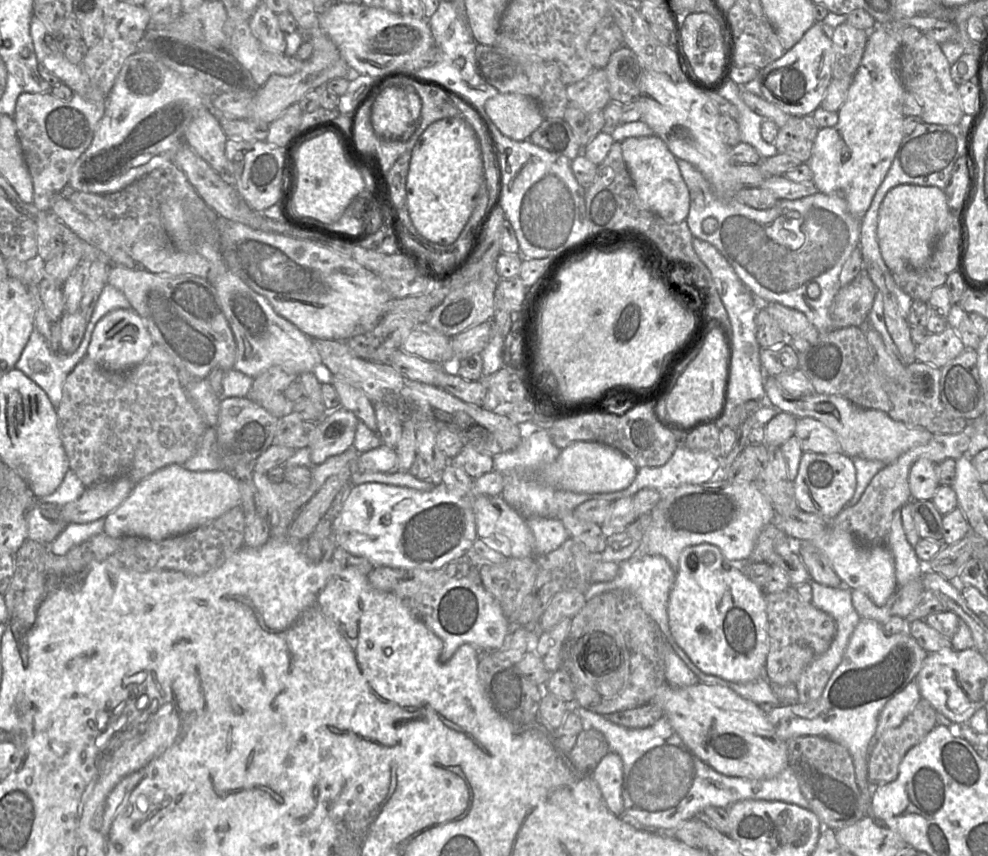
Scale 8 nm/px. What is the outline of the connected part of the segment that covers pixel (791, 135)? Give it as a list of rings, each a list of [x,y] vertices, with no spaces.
[[[812,115],[791,116],[779,129],[773,144],[779,153],[786,153],[798,158],[801,163],[807,163],[819,129]]]

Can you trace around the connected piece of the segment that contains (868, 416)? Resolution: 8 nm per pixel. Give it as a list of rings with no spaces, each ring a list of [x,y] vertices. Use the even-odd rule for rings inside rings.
[[[768,376],[765,379],[765,393],[779,410],[797,418],[814,418],[833,430],[842,452],[850,457],[879,460],[889,464],[911,448],[929,442],[934,436],[926,429],[910,427],[892,419],[884,411],[859,407],[841,396],[814,393],[806,397],[793,397],[780,388],[775,377]]]

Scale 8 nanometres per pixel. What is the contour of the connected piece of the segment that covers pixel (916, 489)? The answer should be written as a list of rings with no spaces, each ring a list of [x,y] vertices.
[[[925,458],[914,462],[909,471],[912,500],[932,501],[938,487],[937,464]]]

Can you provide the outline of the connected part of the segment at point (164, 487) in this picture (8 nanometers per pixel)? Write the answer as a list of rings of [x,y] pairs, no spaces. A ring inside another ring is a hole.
[[[171,464],[137,482],[128,498],[104,518],[103,532],[113,538],[137,536],[159,541],[193,531],[240,502],[240,482],[229,471],[190,471]]]

